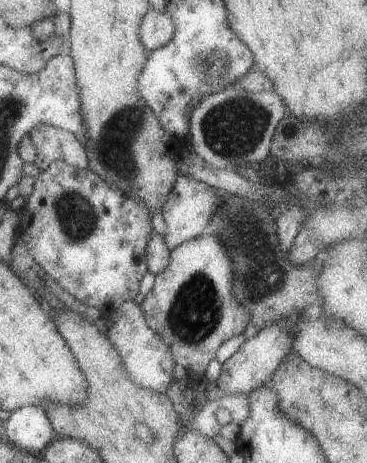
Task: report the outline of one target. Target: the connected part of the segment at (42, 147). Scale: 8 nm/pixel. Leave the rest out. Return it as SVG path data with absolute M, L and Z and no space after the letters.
M36 124L28 136L34 143L36 160L33 165L42 172L54 161L62 161L74 168L87 168L83 145L71 132L50 124Z

